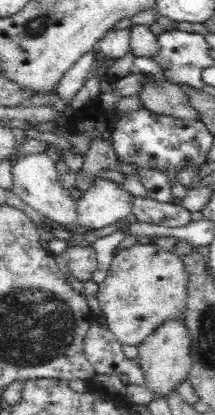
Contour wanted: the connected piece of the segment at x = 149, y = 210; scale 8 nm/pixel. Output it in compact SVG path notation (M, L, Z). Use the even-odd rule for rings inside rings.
M134 198L132 214L142 223L164 227L186 227L192 223L192 213L185 208L176 206L172 201L164 203L151 198Z

